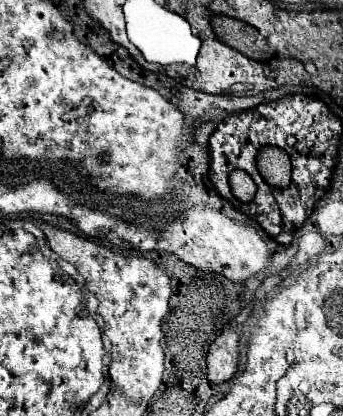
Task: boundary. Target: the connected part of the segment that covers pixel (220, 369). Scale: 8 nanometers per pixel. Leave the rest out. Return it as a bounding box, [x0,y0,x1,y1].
[207,326,241,384]

